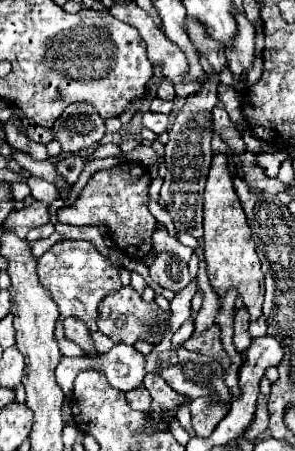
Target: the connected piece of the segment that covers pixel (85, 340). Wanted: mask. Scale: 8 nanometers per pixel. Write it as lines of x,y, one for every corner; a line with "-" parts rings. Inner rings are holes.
67,318
67,322
65,322
65,334
67,334
67,338
71,338
73,342
77,342
83,348
83,354
99,354
95,350
95,344
91,342
89,332
87,332
87,328
85,328
85,324
81,320

